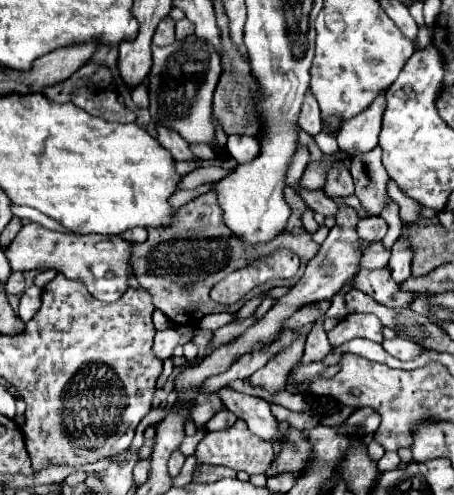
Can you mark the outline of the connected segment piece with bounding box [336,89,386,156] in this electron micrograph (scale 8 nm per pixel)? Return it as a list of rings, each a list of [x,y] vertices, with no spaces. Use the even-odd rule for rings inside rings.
[[[386,89],[380,91],[380,95],[372,101],[368,111],[362,111],[362,115],[356,115],[344,123],[336,135],[340,150],[352,156],[354,153],[372,151],[378,145],[378,133],[382,127],[382,115],[384,115],[384,95]]]

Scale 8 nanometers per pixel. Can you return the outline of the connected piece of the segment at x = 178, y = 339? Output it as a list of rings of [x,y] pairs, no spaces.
[[[164,329],[164,331],[158,331],[156,333],[156,339],[154,339],[154,353],[160,357],[160,359],[168,359],[174,351],[174,347],[178,345],[184,345],[188,341],[192,341],[196,335],[196,329],[190,331],[190,333],[178,333],[176,329]]]

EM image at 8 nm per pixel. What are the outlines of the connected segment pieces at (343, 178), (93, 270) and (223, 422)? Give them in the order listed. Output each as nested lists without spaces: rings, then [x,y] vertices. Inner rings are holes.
[[[342,161],[334,163],[328,171],[328,179],[326,179],[326,187],[324,187],[326,195],[338,195],[338,197],[348,197],[354,193],[354,181],[350,171],[344,167]]]
[[[28,223],[18,231],[16,239],[10,243],[4,255],[8,257],[12,271],[54,269],[66,275],[68,279],[80,279],[84,281],[86,289],[100,301],[116,301],[130,287],[128,277],[132,275],[132,265],[130,265],[132,245],[122,237],[96,235],[96,233],[94,235],[60,233],[44,229],[38,223]],[[106,273],[112,273],[114,277],[108,279]]]
[[[220,411],[216,413],[210,421],[208,421],[208,431],[218,431],[218,429],[226,429],[236,421],[236,415],[230,411]]]

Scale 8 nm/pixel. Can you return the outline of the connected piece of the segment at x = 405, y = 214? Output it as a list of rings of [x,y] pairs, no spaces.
[[[392,179],[388,181],[388,195],[390,195],[398,205],[400,205],[400,217],[402,217],[404,221],[408,221],[408,223],[410,223],[410,221],[420,219],[420,215],[418,215],[420,205],[416,205],[416,201],[408,199]]]

